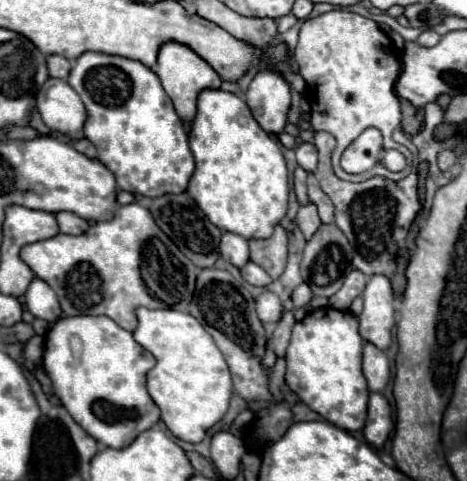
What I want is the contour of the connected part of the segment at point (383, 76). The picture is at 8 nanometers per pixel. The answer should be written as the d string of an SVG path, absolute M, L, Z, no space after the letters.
M329 11L315 19L307 19L301 25L299 43L295 47L295 61L299 65L299 73L307 81L305 95L311 103L311 129L327 131L337 139L331 161L333 171L339 179L365 181L381 175L393 181L401 181L409 175L409 169L391 173L381 163L359 175L349 175L339 167L341 153L369 127L377 127L379 131L383 131L383 149L399 149L411 163L409 149L391 139L391 133L401 125L399 97L395 95L395 83L401 71L401 63L397 49L393 47L393 41L385 31L379 29L373 19L361 17L351 11Z

